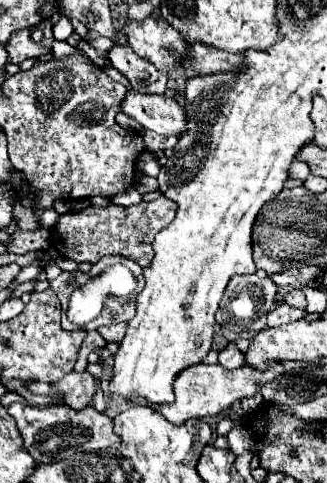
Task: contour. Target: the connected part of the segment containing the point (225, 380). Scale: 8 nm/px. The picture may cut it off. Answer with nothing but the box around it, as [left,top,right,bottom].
[160,363,284,425]

